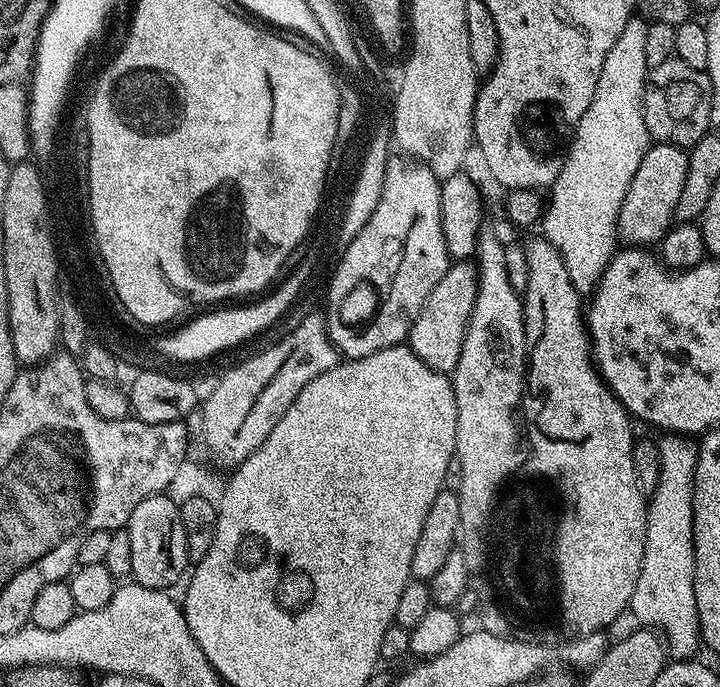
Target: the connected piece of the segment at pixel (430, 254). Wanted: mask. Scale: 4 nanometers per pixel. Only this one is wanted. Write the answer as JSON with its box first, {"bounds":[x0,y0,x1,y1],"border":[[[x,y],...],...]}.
{"bounds":[327,158,450,360],"border":[[[392,158],[385,167],[385,178],[382,182],[382,194],[378,198],[378,206],[374,206],[374,214],[358,230],[354,242],[335,261],[332,285],[328,288],[328,304],[332,308],[340,308],[344,300],[352,296],[352,291],[359,284],[369,284],[376,291],[376,313],[365,324],[340,324],[336,316],[327,317],[328,333],[341,357],[349,360],[366,358],[370,354],[378,354],[378,350],[386,350],[390,346],[405,343],[426,302],[430,298],[430,290],[438,286],[442,274],[446,274],[450,257],[446,250],[446,238],[442,234],[442,214],[440,213],[441,177],[435,176],[425,164],[411,158]]]}

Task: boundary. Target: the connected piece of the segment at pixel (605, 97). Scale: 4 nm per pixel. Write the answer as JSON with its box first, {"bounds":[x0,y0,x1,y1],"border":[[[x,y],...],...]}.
{"bounds":[542,18,650,298],"border":[[[629,18],[626,26],[622,29],[622,34],[618,34],[618,42],[614,42],[613,48],[610,49],[610,54],[606,54],[606,62],[602,62],[602,74],[598,74],[598,87],[594,89],[594,98],[590,101],[590,106],[586,106],[586,114],[582,114],[582,118],[576,127],[576,133],[572,135],[572,144],[568,148],[562,170],[558,174],[556,181],[550,186],[552,201],[549,204],[547,201],[546,207],[542,212],[543,239],[549,240],[554,246],[554,250],[558,250],[558,254],[562,254],[562,262],[566,266],[566,271],[570,274],[570,282],[574,282],[574,290],[578,290],[581,297],[584,298],[591,297],[592,293],[596,291],[596,287],[600,285],[600,279],[606,270],[606,266],[618,251],[618,237],[616,234],[618,214],[622,210],[622,202],[626,198],[626,190],[630,190],[634,174],[638,174],[638,166],[642,166],[642,158],[648,153],[650,147],[650,137],[646,130],[646,118],[644,117],[644,83],[648,81],[649,70],[648,63],[646,62],[646,34],[648,33],[648,25],[649,21],[643,18]]]}

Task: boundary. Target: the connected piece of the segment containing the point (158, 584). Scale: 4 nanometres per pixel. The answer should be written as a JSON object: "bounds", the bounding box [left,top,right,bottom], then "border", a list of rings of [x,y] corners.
{"bounds":[126,494,189,590],"border":[[[167,494],[151,496],[138,502],[138,506],[134,506],[134,514],[130,514],[126,530],[130,534],[131,579],[135,583],[168,590],[171,584],[179,582],[184,571],[184,575],[189,571],[186,530],[182,530],[180,505]]]}

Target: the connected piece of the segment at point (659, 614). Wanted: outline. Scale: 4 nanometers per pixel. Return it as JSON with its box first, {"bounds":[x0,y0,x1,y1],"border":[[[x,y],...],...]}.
{"bounds":[630,434,702,660],"border":[[[664,434],[658,440],[660,446],[660,469],[658,470],[658,486],[647,497],[646,503],[648,513],[646,514],[646,546],[642,554],[642,570],[638,570],[638,586],[634,586],[632,603],[630,605],[631,615],[636,615],[636,624],[645,628],[653,629],[664,637],[664,642],[668,650],[668,655],[672,660],[690,660],[697,655],[696,651],[701,651],[702,641],[700,639],[700,619],[698,618],[698,606],[694,598],[694,566],[696,565],[696,551],[694,550],[694,514],[692,513],[692,503],[694,502],[694,474],[698,466],[698,454],[700,445],[693,437],[677,436],[675,434]]]}

